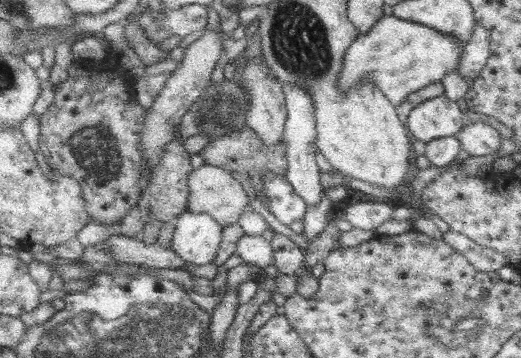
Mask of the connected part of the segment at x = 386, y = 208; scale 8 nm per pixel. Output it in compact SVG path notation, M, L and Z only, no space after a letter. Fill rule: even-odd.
M362 202L354 203L340 209L337 215L346 219L353 228L370 231L380 223L392 217L393 204L390 202Z

